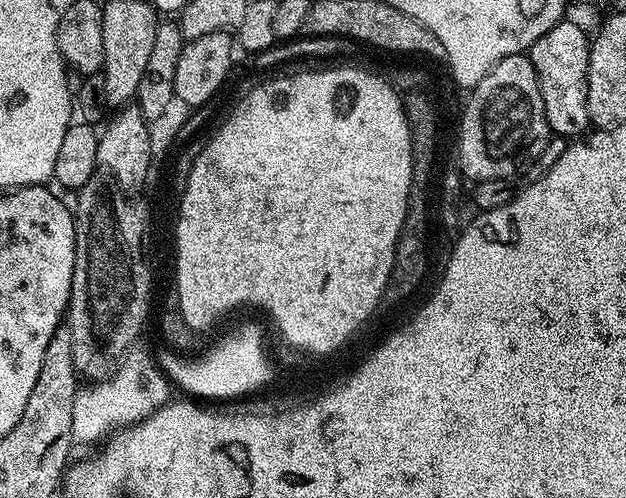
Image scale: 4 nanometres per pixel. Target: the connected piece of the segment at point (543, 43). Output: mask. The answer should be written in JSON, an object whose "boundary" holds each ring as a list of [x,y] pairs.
{"boundary":[[[561,19],[557,25],[550,27],[550,31],[546,31],[546,35],[539,37],[526,50],[526,55],[530,59],[538,79],[538,87],[546,111],[546,123],[549,130],[560,139],[576,139],[587,134],[590,129],[588,120],[588,51],[590,37],[589,34],[584,34],[582,26],[575,25],[574,22],[568,20]]]}

